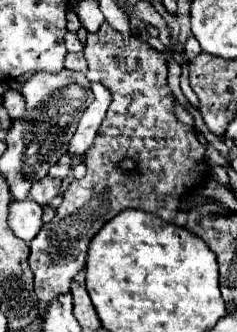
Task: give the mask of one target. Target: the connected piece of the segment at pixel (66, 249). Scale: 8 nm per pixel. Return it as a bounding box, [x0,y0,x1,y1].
[30,21,208,315]

